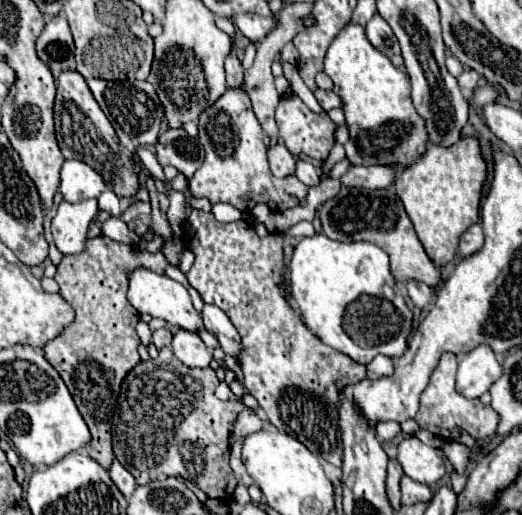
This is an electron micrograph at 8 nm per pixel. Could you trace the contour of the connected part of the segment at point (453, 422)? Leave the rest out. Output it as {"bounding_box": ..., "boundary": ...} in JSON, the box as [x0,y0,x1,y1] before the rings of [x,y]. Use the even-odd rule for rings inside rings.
{"bounding_box":[415,353,501,441],"boundary":[[[445,353],[439,361],[439,365],[435,367],[433,375],[431,375],[431,381],[427,385],[427,389],[421,393],[421,407],[415,415],[415,421],[419,423],[421,429],[433,433],[435,437],[441,437],[441,439],[459,439],[461,431],[469,433],[473,439],[477,441],[483,441],[483,439],[489,439],[495,435],[497,431],[497,425],[501,421],[499,413],[493,411],[491,405],[485,405],[481,403],[481,399],[467,399],[467,397],[461,397],[457,391],[455,391],[455,373],[457,373],[457,355],[455,353]]]}

